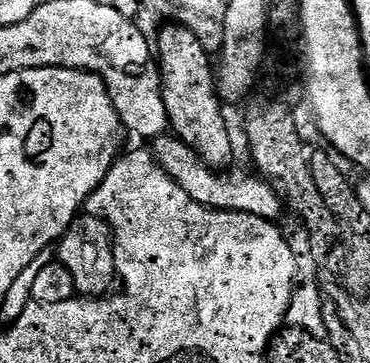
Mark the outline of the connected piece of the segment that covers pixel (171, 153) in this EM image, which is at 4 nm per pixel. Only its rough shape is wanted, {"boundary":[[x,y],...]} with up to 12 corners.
{"boundary":[[172,133],[157,164],[199,205],[280,220],[268,180],[211,167]]}

